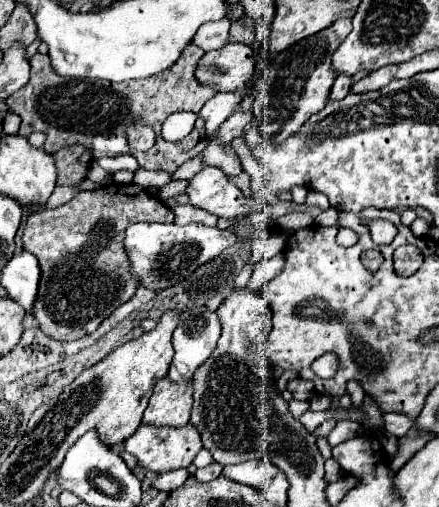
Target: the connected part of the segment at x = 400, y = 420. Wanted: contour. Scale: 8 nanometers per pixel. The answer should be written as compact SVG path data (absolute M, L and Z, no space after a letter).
M394 412L384 414L384 428L392 432L396 438L406 436L406 432L412 428L412 420L404 414L394 414Z

